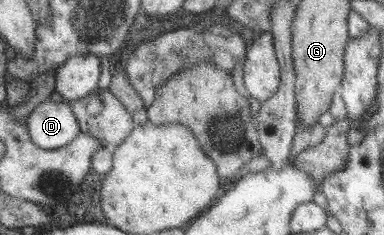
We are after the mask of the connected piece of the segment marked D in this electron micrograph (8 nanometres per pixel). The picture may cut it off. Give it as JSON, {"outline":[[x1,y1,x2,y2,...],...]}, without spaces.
{"outline":[[68,101,40,103,30,113,26,126,31,141,46,150,55,150,69,145,80,132,80,125]]}

